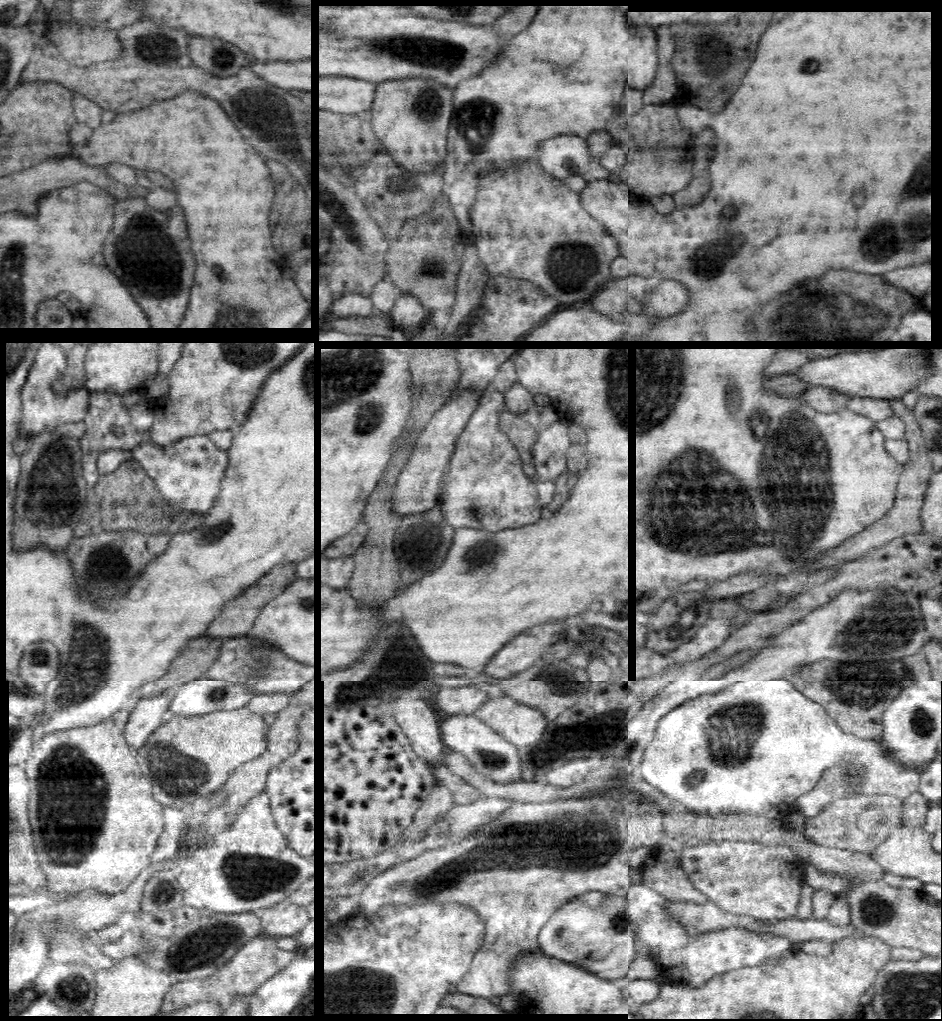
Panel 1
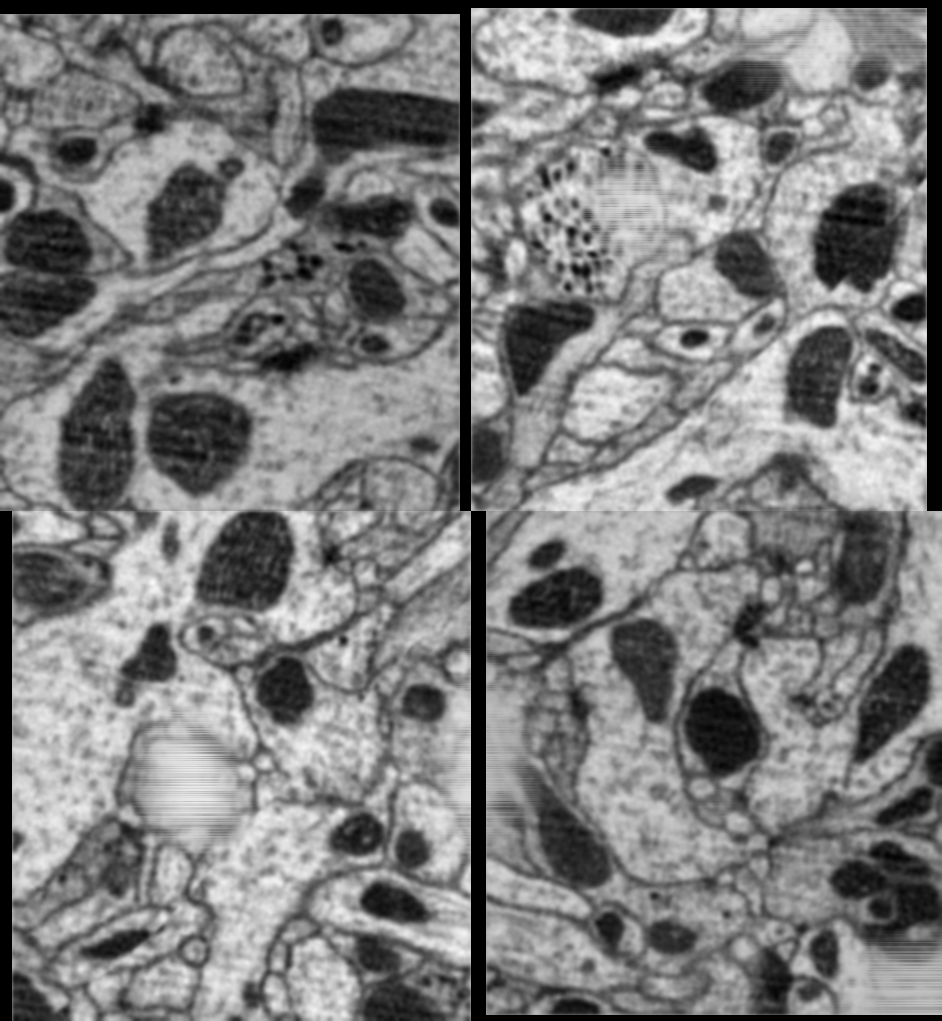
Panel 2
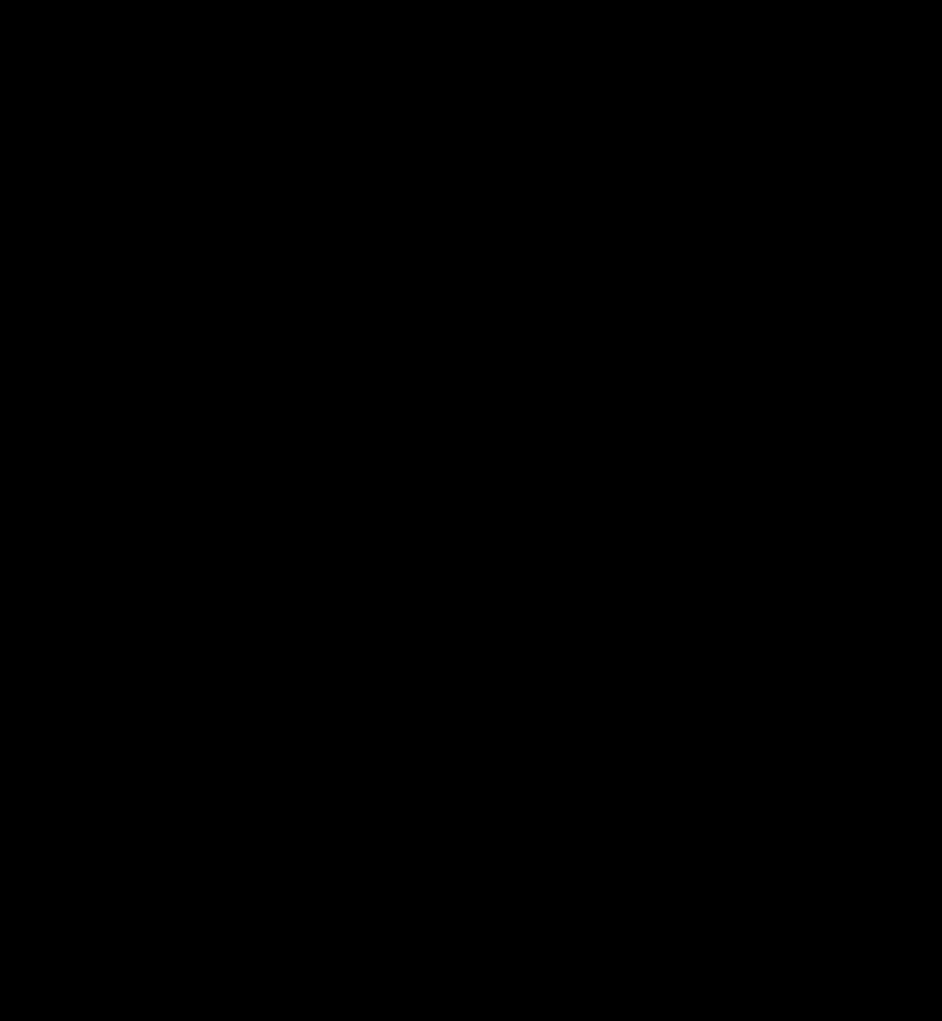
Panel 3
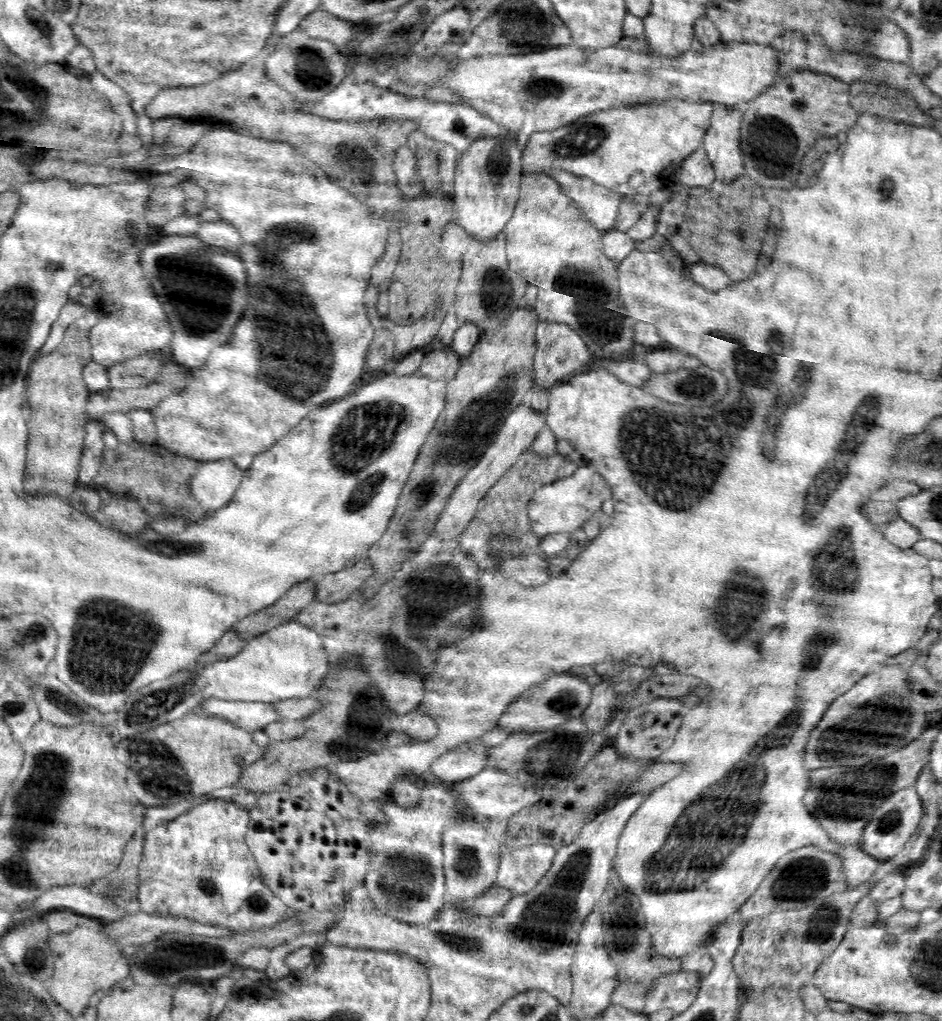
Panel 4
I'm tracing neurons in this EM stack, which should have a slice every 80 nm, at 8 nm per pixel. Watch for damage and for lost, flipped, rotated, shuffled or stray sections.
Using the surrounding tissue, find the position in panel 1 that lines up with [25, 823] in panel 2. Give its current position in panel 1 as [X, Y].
[800, 85]

